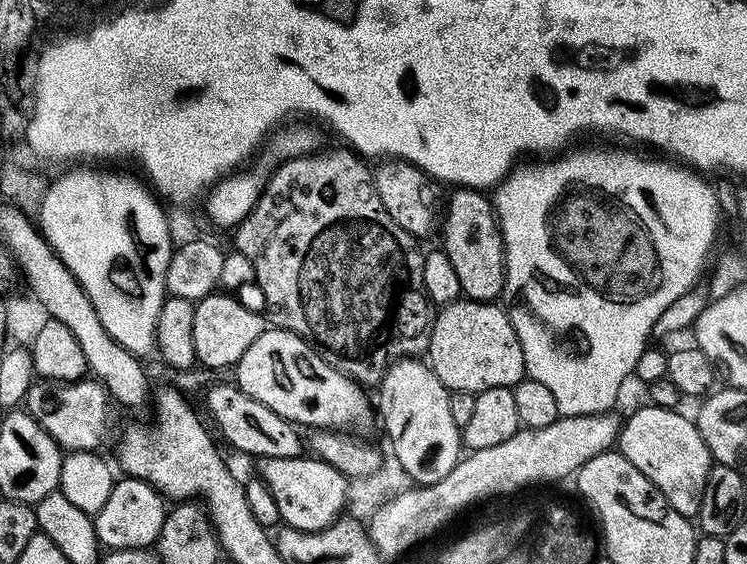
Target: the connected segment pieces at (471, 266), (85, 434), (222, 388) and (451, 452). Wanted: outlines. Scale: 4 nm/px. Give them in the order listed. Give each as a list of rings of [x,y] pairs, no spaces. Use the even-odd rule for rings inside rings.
[[[453,187],[452,192],[447,193],[446,203],[442,208],[442,232],[444,228],[444,244],[442,250],[450,258],[454,265],[454,271],[458,278],[458,286],[461,293],[470,300],[487,300],[489,302],[499,301],[500,295],[505,295],[504,275],[506,266],[504,265],[504,239],[502,230],[496,218],[496,210],[491,199],[488,200],[483,191],[475,188]]]
[[[95,378],[71,382],[36,382],[28,389],[26,397],[27,412],[45,428],[61,449],[73,452],[90,452],[101,447],[99,444],[108,436],[111,407],[109,392]]]
[[[215,383],[207,389],[206,396],[209,414],[216,419],[221,434],[233,449],[264,460],[290,460],[301,455],[300,436],[292,432],[296,431],[292,421],[274,414],[270,406],[262,406],[262,402],[250,398],[235,383]]]
[[[399,357],[389,365],[378,385],[379,408],[392,450],[404,467],[413,485],[442,482],[442,478],[452,476],[454,466],[462,456],[462,430],[454,423],[450,413],[450,390],[434,374],[430,364],[417,357]]]

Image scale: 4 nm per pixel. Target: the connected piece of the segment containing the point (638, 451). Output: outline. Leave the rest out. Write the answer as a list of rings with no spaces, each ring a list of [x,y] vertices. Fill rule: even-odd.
[[[647,406],[632,412],[620,425],[618,450],[633,468],[636,468],[666,498],[678,514],[689,518],[699,517],[701,496],[713,466],[712,455],[698,434],[695,419],[683,416],[683,411]]]

